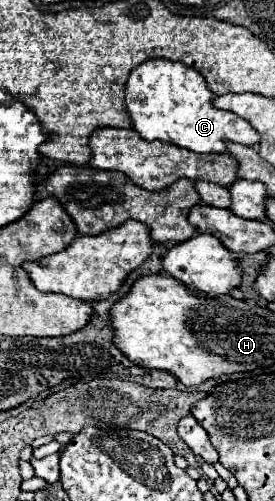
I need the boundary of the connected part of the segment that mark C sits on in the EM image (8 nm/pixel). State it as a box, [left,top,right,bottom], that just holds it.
[125,59,259,153]

